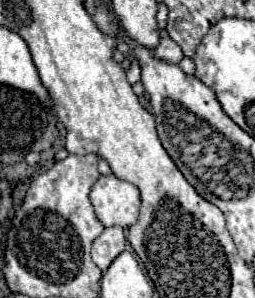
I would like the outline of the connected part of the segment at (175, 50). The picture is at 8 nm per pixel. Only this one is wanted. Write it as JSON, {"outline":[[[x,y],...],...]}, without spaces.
{"outline":[[[163,36],[155,48],[155,54],[167,62],[173,62],[173,64],[179,64],[179,60],[183,58],[183,52],[181,52],[181,46],[177,42],[173,42],[169,36]]]}

